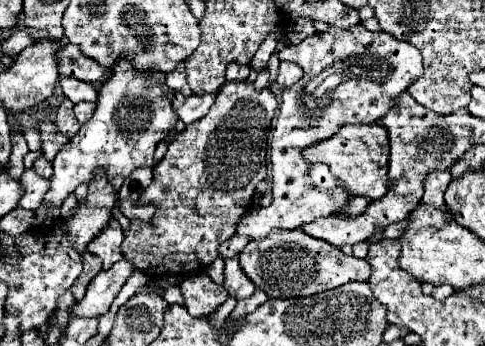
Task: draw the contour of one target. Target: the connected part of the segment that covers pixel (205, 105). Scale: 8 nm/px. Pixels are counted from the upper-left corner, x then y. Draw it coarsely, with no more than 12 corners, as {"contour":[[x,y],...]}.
{"contour":[[212,94],[172,96],[172,108],[184,124],[206,116]]}

